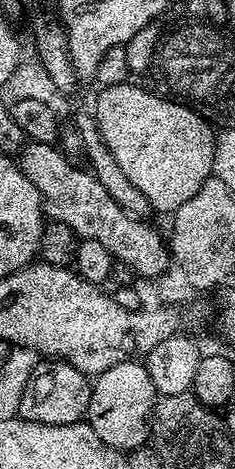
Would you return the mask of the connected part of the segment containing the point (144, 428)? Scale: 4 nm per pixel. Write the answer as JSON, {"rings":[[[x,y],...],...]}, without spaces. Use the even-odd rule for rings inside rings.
{"rings":[[[140,361],[115,364],[92,379],[91,400],[87,421],[90,428],[111,448],[128,452],[146,445],[151,438],[153,407],[157,405],[158,393],[151,376]]]}

